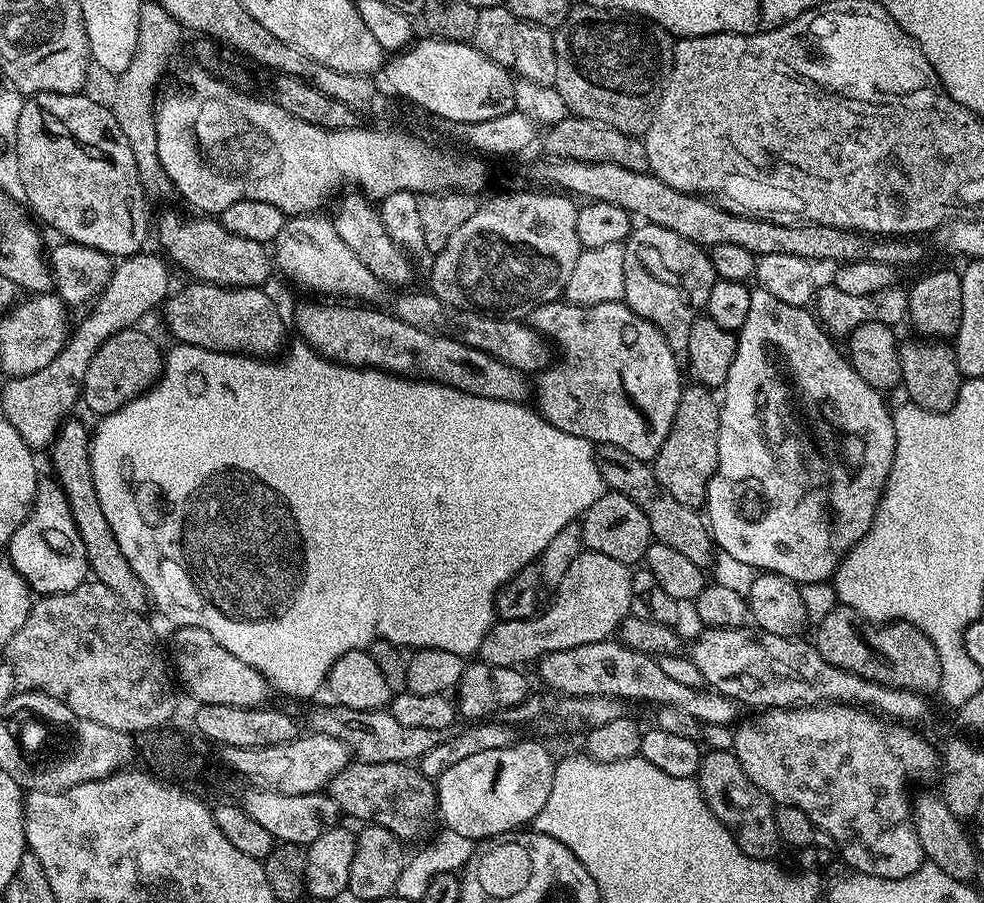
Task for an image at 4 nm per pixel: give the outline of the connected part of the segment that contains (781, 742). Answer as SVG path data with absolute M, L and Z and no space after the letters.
M847 704L770 708L757 716L757 720L748 720L735 729L734 751L742 770L777 805L798 806L817 830L836 843L841 858L853 873L874 878L906 878L926 863L912 821L908 780L928 780L937 775L938 748L936 752L934 745L927 744L916 733L919 731L885 722Z

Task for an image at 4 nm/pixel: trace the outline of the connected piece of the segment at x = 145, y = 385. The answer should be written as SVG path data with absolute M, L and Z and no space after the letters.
M143 327L124 328L114 334L90 358L90 366L86 370L86 378L82 382L82 404L96 415L103 418L122 406L129 404L134 398L148 391L159 380L164 371L165 353L143 332Z

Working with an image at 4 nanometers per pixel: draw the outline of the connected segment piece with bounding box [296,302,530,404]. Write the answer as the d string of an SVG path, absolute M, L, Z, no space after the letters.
M320 302L320 303L324 303L324 304L304 304L301 306L300 309L297 310L297 312L296 312L296 328L298 331L301 332L302 335L304 335L304 336L301 336L303 343L308 344L310 347L312 347L312 349L314 349L316 352L319 352L320 355L326 357L328 360L334 360L334 361L336 361L337 364L349 364L350 367L352 367L352 368L377 368L379 372L391 372L393 376L403 376L410 380L430 380L430 381L432 381L433 384L445 384L446 386L450 386L454 390L462 390L466 394L474 394L478 398L490 398L494 402L510 402L511 404L524 404L525 401L527 401L527 399L526 399L527 396L529 399L530 380L529 380L529 377L527 375L525 375L525 373L519 372L517 370L517 368L511 368L510 366L506 366L506 362L498 362L498 358L490 358L490 354L482 354L482 350L474 350L474 346L462 346L462 342L458 342L457 340L451 340L450 338L442 338L441 336L435 336L434 334L426 334L426 330L418 330L414 326L410 326L406 322L402 322L401 320L398 319L397 316L393 316L391 311L381 310L379 307L376 307L376 306L344 306L344 307L348 307L348 308L342 308L342 307L336 305L336 304L339 304L336 302L334 302L334 303Z

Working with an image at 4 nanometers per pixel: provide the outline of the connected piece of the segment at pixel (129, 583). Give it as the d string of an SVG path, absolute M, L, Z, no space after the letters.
M65 419L51 442L53 472L51 475L66 494L66 502L70 506L74 526L78 526L82 546L86 546L88 571L94 577L95 583L114 590L114 594L118 594L118 598L130 610L143 613L145 611L144 600L146 604L144 577L134 574L130 562L126 562L126 554L121 551L120 541L114 534L114 530L110 530L110 522L106 522L106 514L102 514L102 506L94 490L90 428L87 428L82 421L72 419Z

